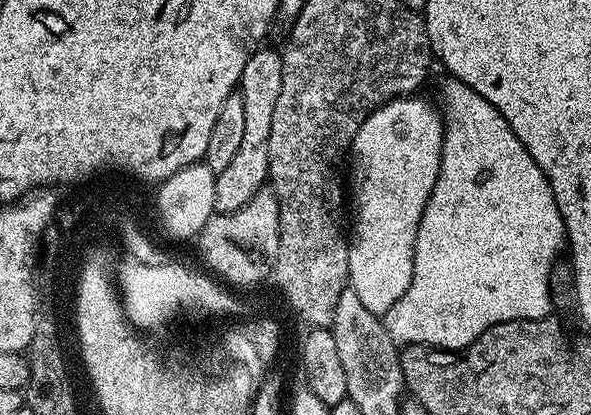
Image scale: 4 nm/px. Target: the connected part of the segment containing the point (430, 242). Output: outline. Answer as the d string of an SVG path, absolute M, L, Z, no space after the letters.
M444 77L440 83L440 99L438 106L444 116L444 140L442 141L442 157L440 158L440 168L438 169L438 181L434 181L434 189L430 193L430 201L426 201L426 209L422 213L422 221L418 225L418 237L414 241L414 277L410 277L410 289L394 301L391 309L382 317L384 327L390 333L390 337L398 345L411 345L421 343L423 347L439 347L442 351L460 351L463 347L468 347L486 329L490 329L499 323L514 321L515 319L543 319L549 314L552 307L552 266L556 263L556 254L566 243L566 232L564 229L564 219L560 216L560 210L556 204L556 198L552 192L550 181L538 169L534 157L526 153L526 145L518 141L514 129L470 85L451 77Z

